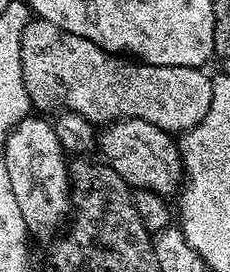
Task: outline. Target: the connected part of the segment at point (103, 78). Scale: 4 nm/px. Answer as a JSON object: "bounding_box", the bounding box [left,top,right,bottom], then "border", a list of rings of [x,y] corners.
{"bounding_box":[21,20,213,135],"border":[[[31,20],[21,32],[21,75],[30,103],[41,110],[64,108],[78,113],[92,124],[138,118],[163,128],[168,134],[184,135],[185,131],[198,126],[203,116],[207,116],[207,108],[211,108],[213,78],[205,72],[195,66],[151,66],[148,62],[111,54],[99,48],[99,44],[83,36],[75,36],[50,22]]]}

